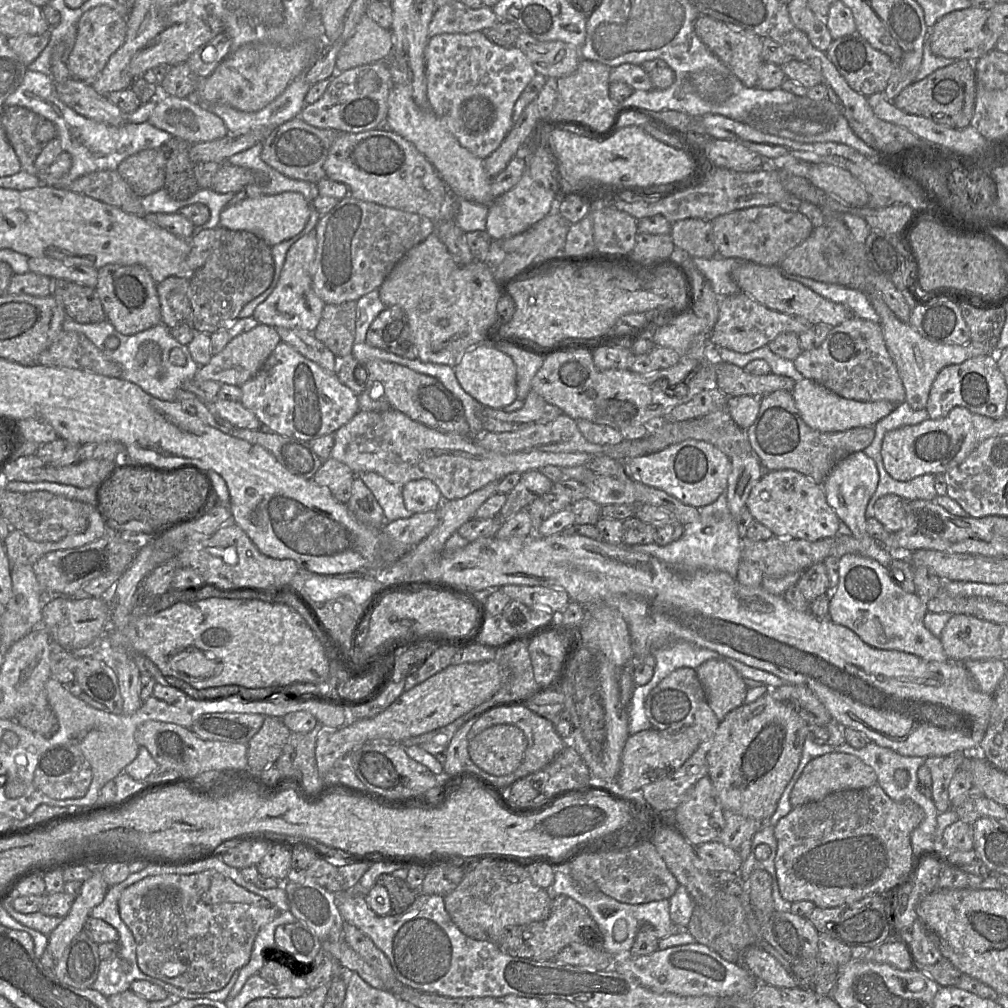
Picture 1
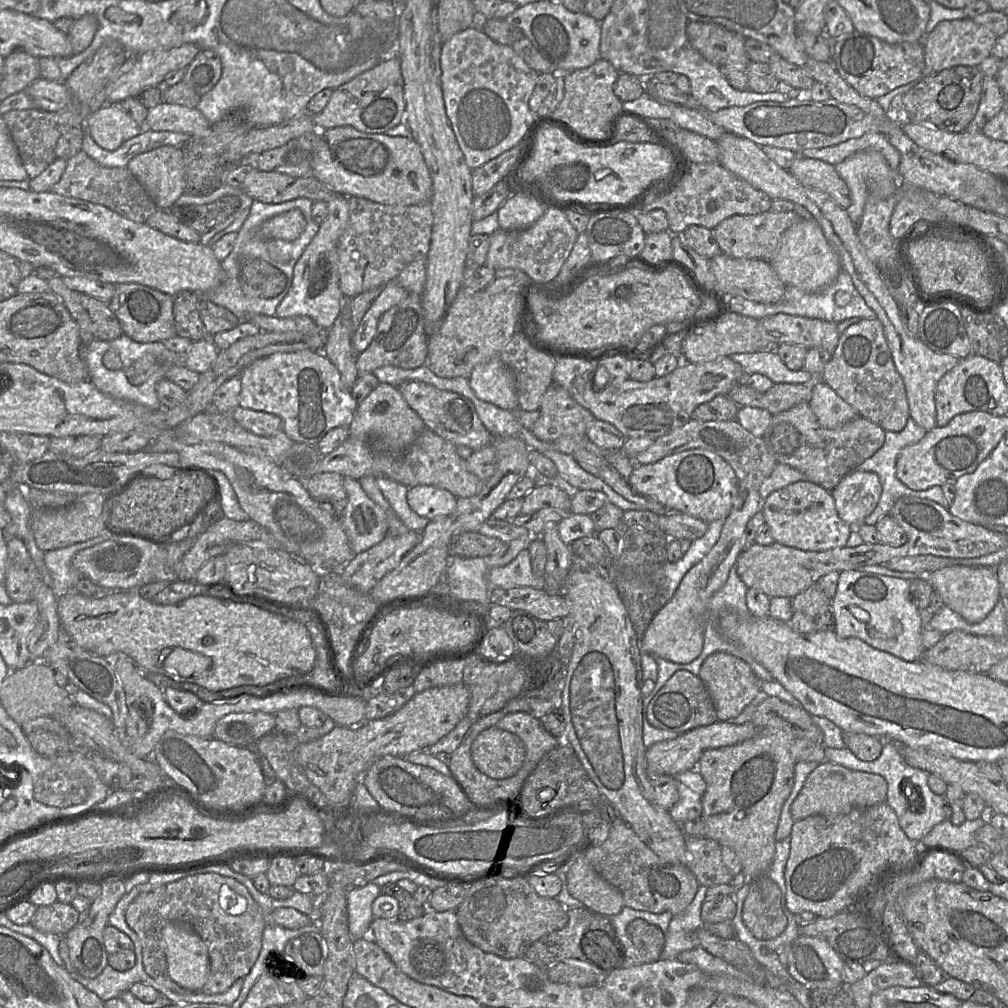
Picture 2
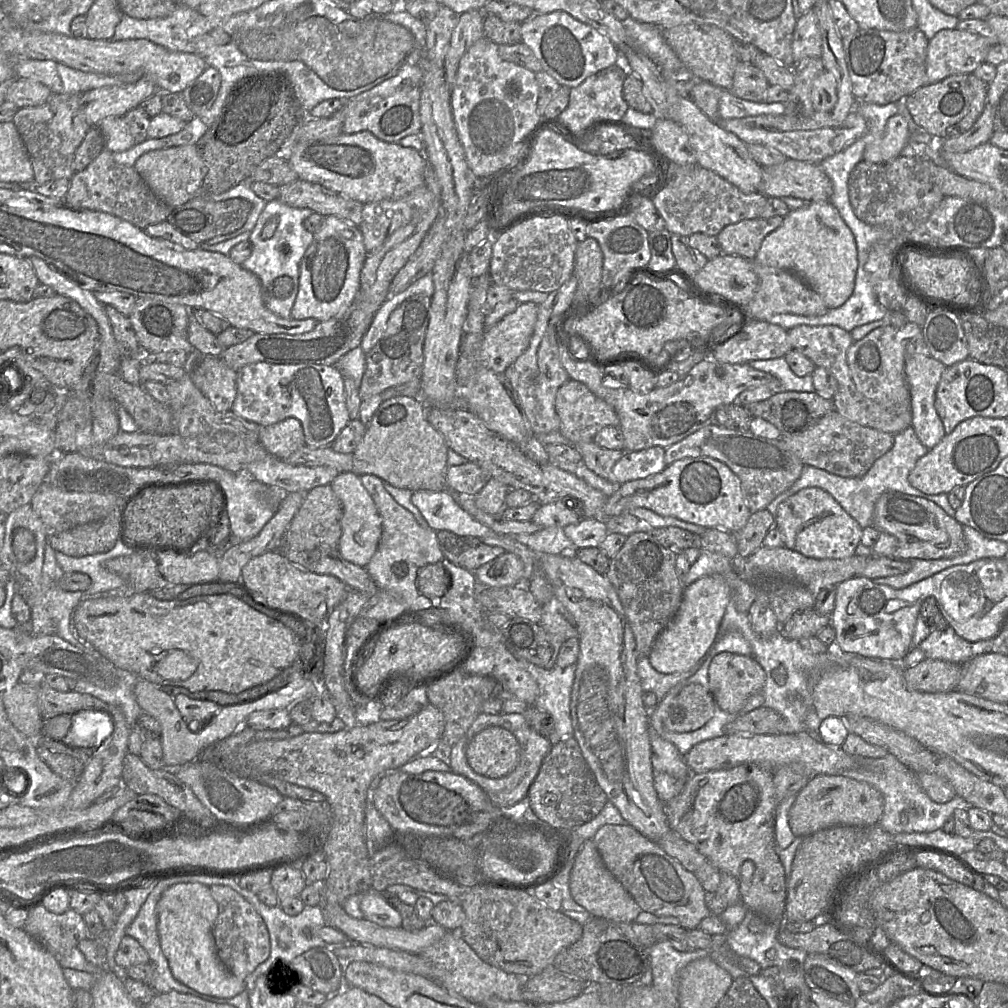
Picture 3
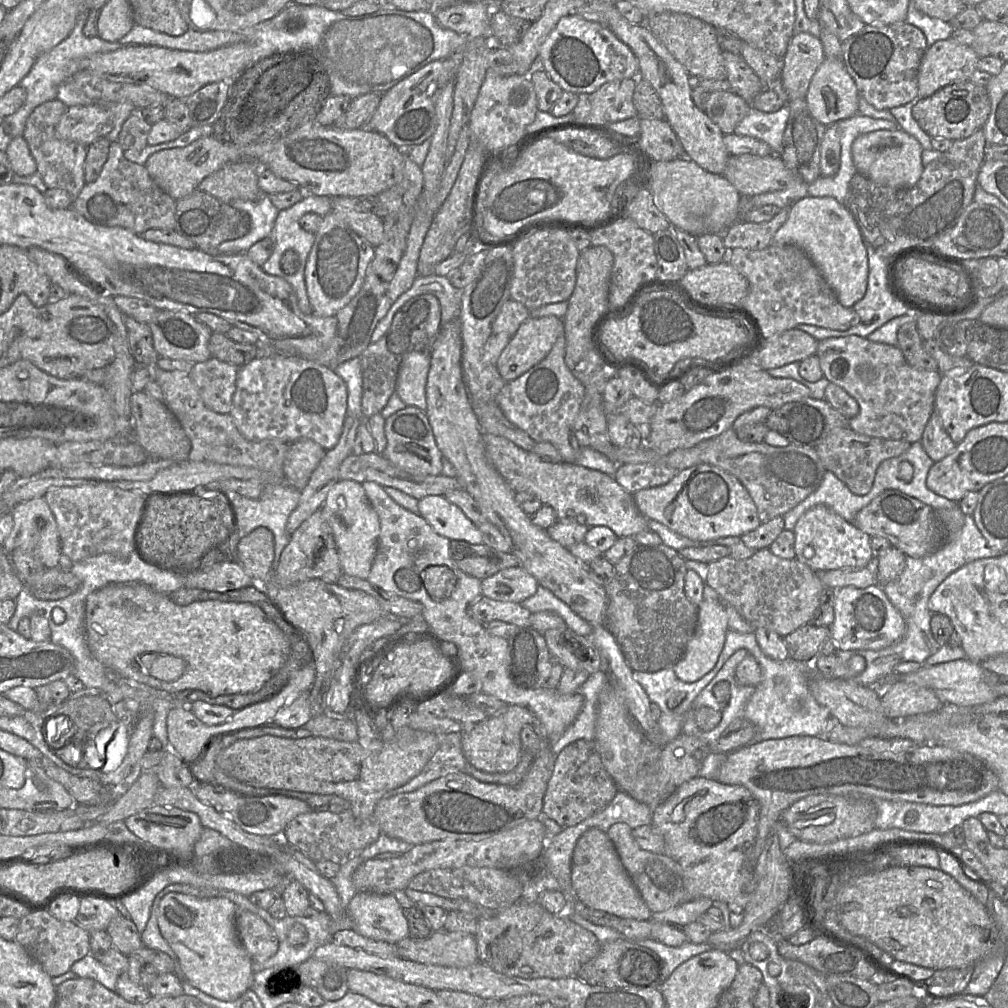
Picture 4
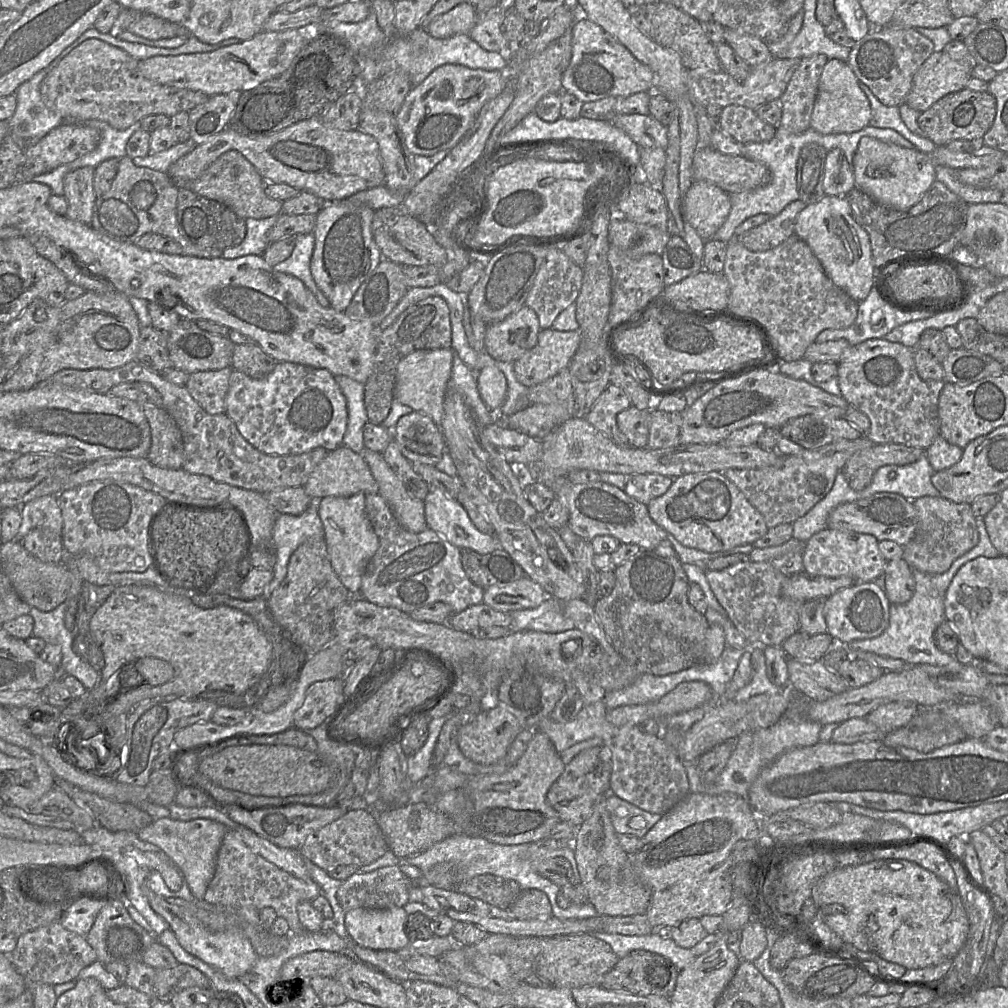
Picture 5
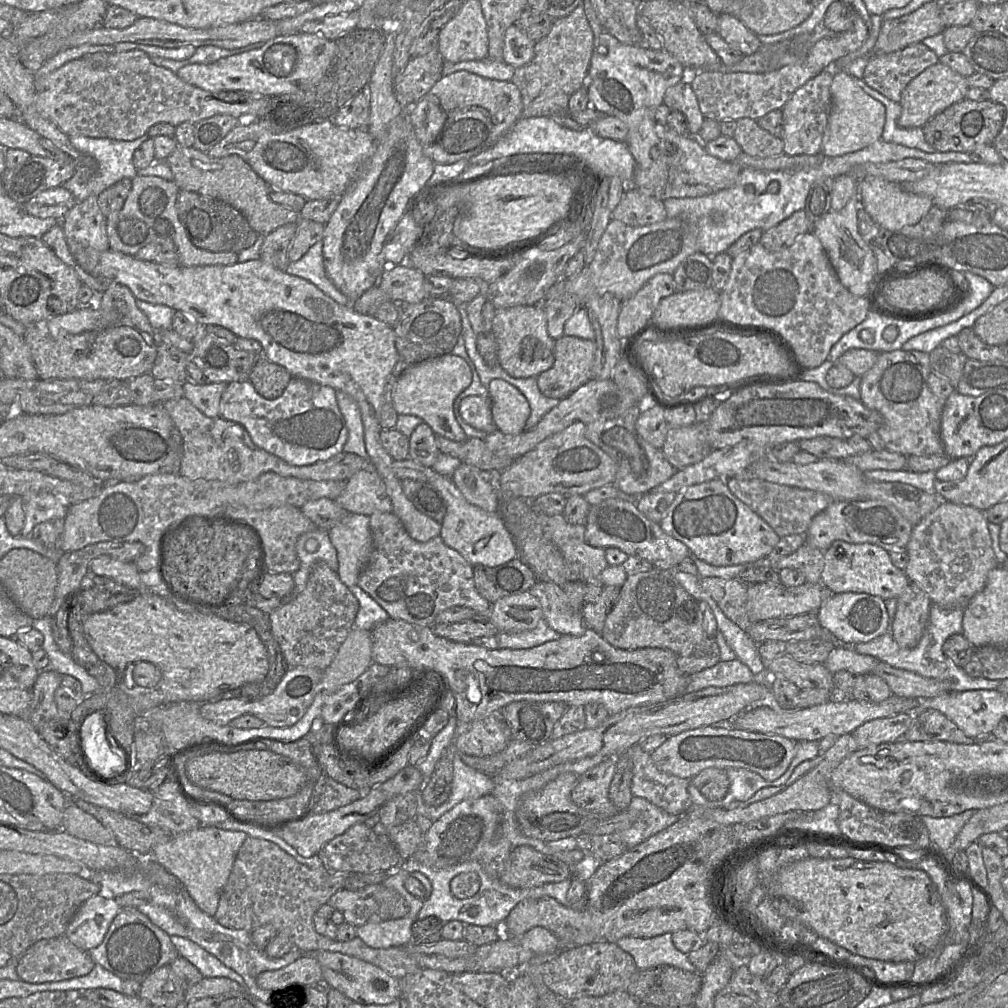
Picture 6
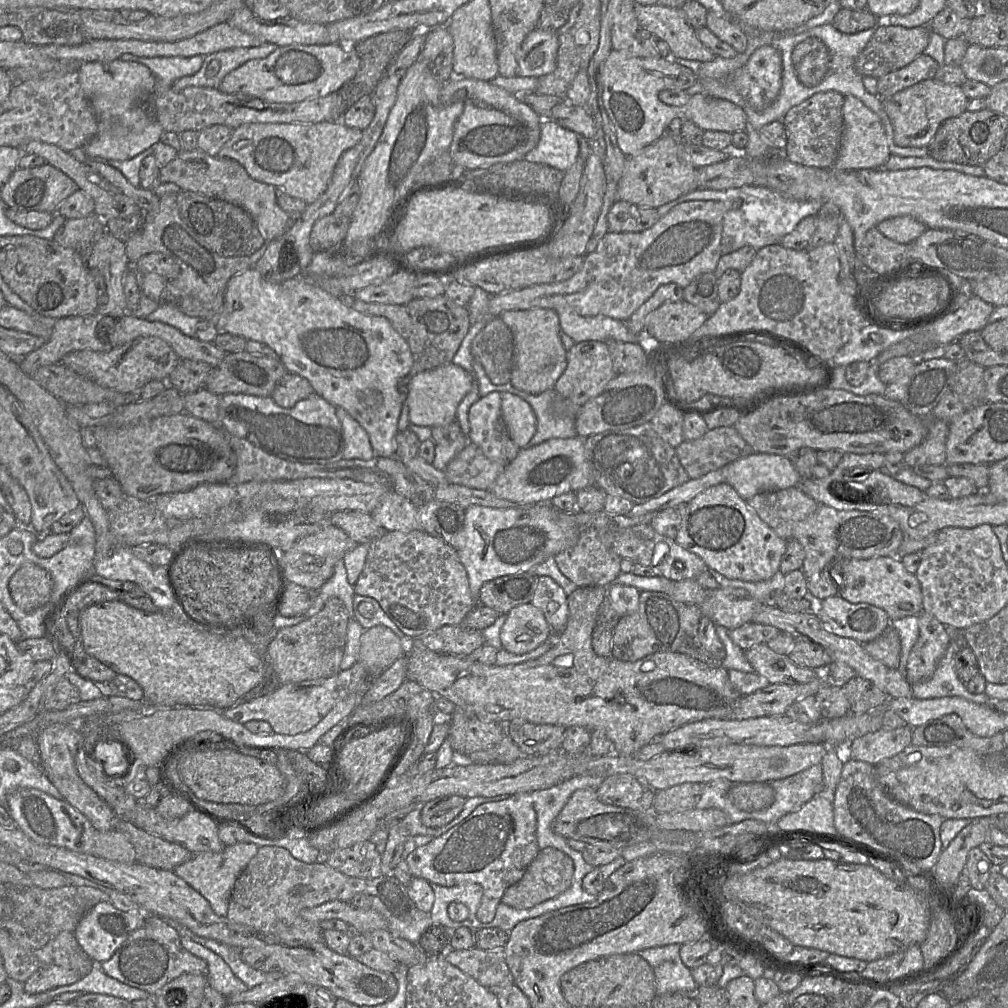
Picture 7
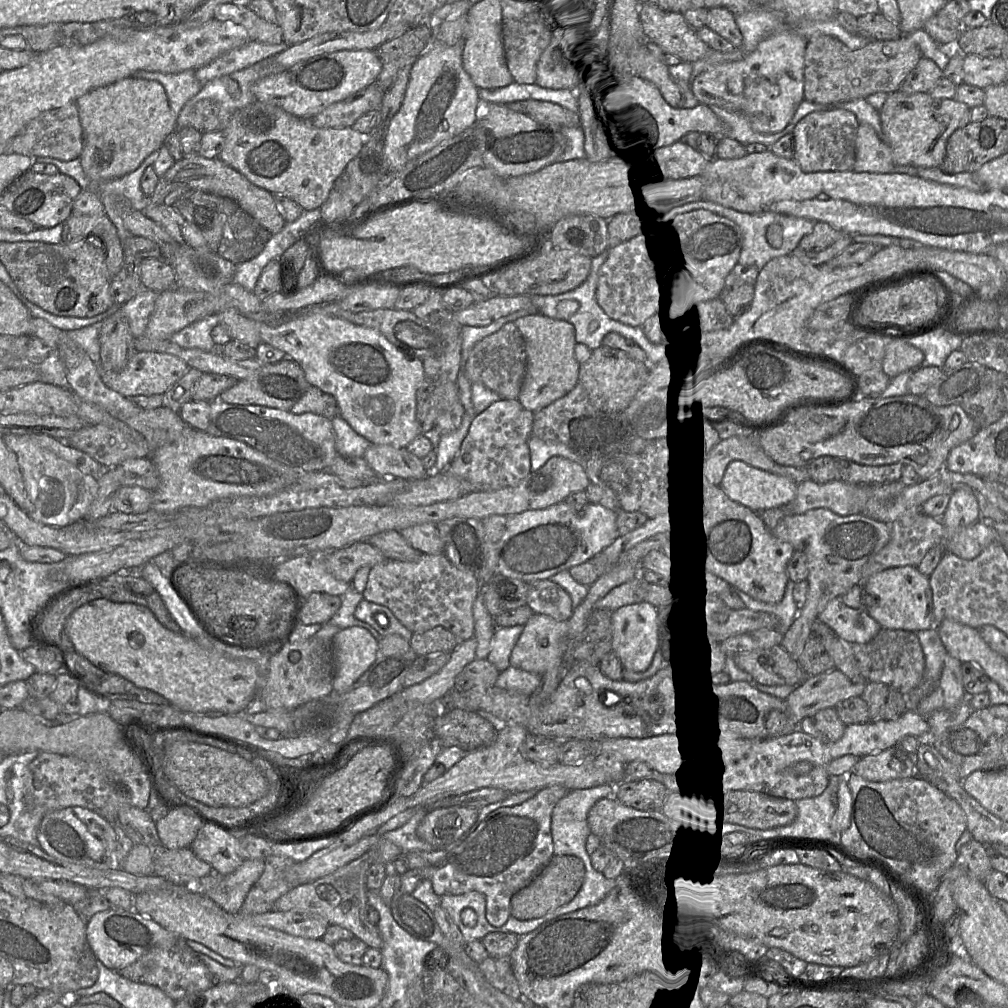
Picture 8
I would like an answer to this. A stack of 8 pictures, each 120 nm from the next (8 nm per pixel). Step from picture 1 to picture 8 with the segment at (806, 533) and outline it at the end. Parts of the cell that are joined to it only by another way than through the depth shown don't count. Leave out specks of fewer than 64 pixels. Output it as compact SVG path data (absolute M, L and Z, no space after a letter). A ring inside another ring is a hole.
M916 567L889 568L868 578L862 585L866 611L881 628L918 632L935 626L932 590L929 578Z

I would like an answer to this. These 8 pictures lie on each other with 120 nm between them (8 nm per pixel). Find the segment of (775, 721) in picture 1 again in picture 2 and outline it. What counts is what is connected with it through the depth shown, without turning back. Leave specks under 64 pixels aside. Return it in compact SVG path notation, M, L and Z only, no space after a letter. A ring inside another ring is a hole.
M760 729L757 735L741 743L706 750L698 762L697 770L706 782L706 790L702 797L701 816L685 824L687 837L712 839L720 846L732 848L740 859L741 871L748 882L766 874L774 860L775 834L781 809L794 783L796 760L792 745L795 740L782 729Z

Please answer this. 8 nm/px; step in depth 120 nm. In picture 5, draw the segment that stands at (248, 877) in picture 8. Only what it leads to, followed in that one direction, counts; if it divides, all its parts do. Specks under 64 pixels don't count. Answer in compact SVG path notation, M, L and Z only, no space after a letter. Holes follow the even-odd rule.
M159 817L137 835L141 840L160 848L182 871L194 897L204 900L208 885L215 874L217 854L227 831L226 826L209 819L180 821Z

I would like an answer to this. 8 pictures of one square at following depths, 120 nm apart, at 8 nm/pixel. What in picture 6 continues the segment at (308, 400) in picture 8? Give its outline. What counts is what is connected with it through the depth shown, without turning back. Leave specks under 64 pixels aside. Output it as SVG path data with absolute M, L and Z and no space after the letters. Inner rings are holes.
M260 355L250 372L249 382L264 398L276 399L283 394L292 377L283 366Z

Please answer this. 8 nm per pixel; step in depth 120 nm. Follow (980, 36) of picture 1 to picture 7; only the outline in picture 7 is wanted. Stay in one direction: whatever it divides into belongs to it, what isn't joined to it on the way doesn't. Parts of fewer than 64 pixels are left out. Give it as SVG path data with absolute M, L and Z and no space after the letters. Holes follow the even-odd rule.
M933 79L921 81L895 95L883 98L883 108L894 129L894 142L900 147L927 147L941 123L967 109L968 98L962 87Z

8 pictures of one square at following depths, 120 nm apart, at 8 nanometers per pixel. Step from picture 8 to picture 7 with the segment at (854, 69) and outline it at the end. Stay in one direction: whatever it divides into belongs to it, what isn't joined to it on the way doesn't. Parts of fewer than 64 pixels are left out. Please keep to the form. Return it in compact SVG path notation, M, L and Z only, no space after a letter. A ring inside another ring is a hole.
M880 23L876 28L873 37L866 47L857 57L854 67L855 70L863 77L880 78L890 72L899 70L919 55L923 54L928 46L931 37L930 26L918 26L914 28L906 28L902 26L893 26ZM809 38L796 45L791 59L800 82L808 87L818 85L830 70L830 52L817 38Z

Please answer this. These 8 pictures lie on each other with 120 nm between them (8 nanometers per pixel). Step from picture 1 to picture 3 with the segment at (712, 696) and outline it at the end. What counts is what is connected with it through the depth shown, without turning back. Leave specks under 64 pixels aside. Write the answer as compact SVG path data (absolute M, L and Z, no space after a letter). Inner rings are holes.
M720 652L711 659L708 668L709 690L716 705L730 714L741 714L748 698L762 691L765 680L765 671L753 656Z

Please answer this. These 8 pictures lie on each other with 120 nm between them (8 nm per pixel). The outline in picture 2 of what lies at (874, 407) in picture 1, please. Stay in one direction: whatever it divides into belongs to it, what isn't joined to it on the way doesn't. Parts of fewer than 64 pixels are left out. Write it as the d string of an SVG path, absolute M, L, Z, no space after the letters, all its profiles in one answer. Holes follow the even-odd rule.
M816 381L808 402L819 423L828 429L837 429L859 416L857 411L845 402L825 382Z

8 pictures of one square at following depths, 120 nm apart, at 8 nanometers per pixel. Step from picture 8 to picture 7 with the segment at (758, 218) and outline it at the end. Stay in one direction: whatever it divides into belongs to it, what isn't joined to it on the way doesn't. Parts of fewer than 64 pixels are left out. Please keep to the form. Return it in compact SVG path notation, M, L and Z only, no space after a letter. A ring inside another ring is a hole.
M750 184L726 190L697 189L658 207L658 214L663 217L675 206L686 201L730 202L729 209L725 211L723 216L722 254L731 253L743 246L751 246L757 251L768 245L780 244L781 239L792 232L803 218L815 216L822 204L821 201L817 200L787 199L769 188ZM734 199L740 201L740 207L737 209L733 208L732 200Z

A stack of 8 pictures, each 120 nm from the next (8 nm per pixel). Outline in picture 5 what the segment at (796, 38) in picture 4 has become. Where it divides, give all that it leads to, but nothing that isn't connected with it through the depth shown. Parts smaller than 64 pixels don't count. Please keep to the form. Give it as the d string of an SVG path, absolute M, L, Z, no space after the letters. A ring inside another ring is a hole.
M823 54L800 59L785 92L779 99L782 109L780 126L788 132L801 134L811 128L819 80L827 61L827 56Z

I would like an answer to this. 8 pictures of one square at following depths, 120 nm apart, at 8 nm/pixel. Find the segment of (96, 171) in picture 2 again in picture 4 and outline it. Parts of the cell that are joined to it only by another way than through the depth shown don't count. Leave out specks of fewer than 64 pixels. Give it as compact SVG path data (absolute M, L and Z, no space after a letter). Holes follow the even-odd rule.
M112 142L98 178L85 184L71 207L95 225L122 227L140 235L149 229L174 230L176 204L177 201L153 181L144 165L127 160L122 146Z

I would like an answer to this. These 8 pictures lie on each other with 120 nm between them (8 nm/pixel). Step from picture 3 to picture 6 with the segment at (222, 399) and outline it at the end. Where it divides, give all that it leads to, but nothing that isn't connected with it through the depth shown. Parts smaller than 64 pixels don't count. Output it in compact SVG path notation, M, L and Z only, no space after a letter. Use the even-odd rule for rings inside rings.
M190 380L183 384L183 397L208 417L220 416L220 403L227 384L199 385Z

